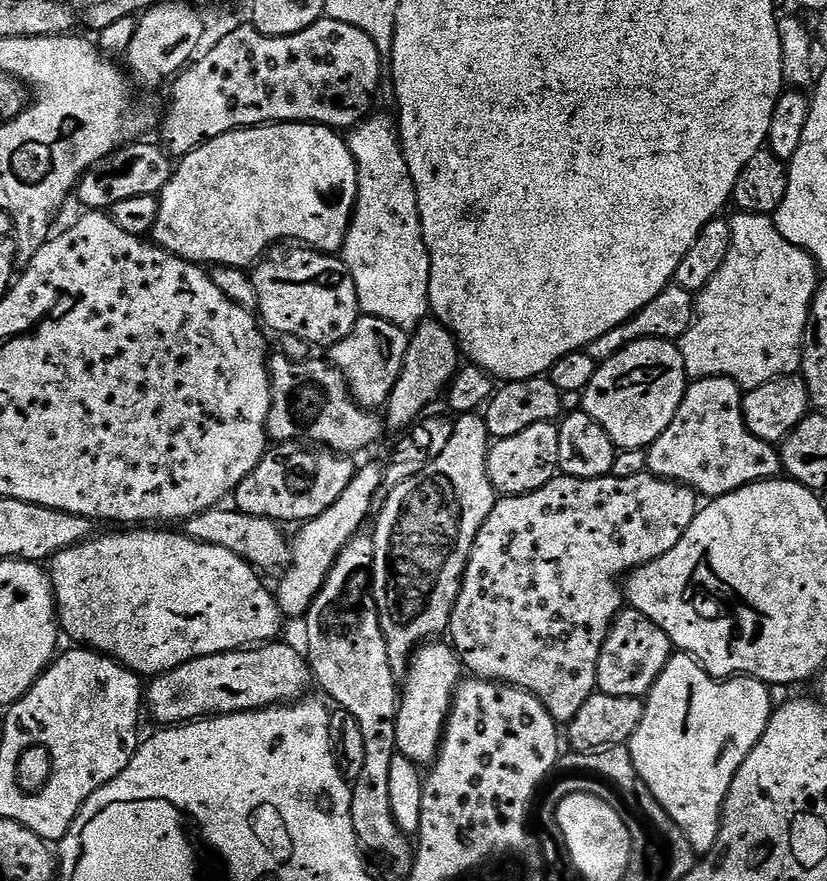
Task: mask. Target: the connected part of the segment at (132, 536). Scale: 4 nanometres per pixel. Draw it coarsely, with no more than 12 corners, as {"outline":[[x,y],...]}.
{"outline":[[112,530],[50,561],[63,635],[141,678],[275,641],[222,546]]}

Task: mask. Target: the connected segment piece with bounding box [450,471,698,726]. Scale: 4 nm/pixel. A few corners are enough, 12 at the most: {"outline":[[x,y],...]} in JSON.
{"outline":[[647,471],[497,499],[452,611],[473,677],[568,725],[620,581],[697,493]]}

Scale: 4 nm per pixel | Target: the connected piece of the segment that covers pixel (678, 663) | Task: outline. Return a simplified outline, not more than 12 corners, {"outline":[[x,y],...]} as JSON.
{"outline":[[674,654],[626,747],[698,854],[774,711]]}

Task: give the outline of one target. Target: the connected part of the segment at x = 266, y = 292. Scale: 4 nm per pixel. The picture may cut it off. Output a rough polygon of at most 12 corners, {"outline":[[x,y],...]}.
{"outline":[[276,246],[250,275],[259,319],[331,346],[362,315],[343,259]]}

